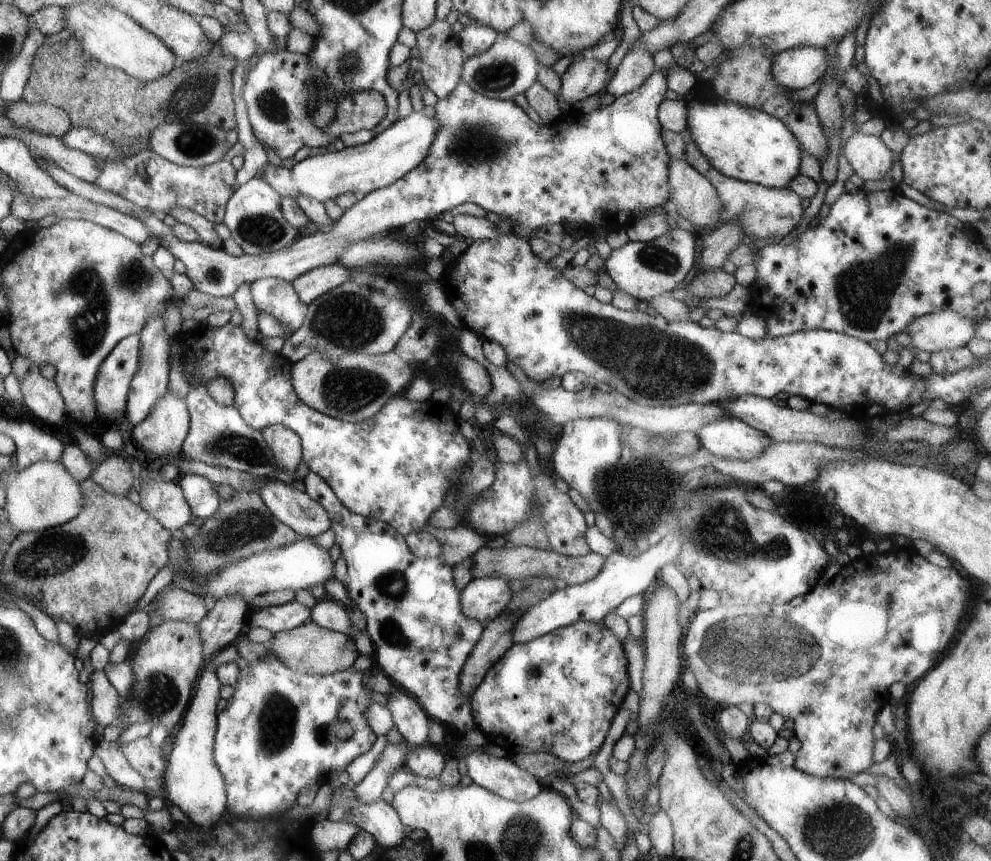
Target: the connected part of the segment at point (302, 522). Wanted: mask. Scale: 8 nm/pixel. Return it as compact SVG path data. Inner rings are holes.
M269 481L259 495L268 510L300 537L313 539L330 528L328 513L306 491L292 488L288 483Z

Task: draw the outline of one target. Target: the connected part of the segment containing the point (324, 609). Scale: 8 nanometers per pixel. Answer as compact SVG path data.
M320 599L311 608L311 620L322 628L344 633L352 638L353 624L350 610L336 600Z

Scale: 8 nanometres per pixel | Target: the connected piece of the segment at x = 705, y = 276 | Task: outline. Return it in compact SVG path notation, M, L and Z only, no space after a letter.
M724 269L698 274L688 282L687 286L678 286L671 293L675 299L684 302L692 296L698 299L718 298L726 296L736 286L734 275L728 274Z

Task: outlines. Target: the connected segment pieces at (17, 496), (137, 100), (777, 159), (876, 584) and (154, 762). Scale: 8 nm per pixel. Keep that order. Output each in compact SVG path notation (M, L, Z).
M38 461L11 475L7 484L2 484L7 501L4 510L17 533L48 530L59 527L76 518L85 505L82 482L76 481L58 461Z
M68 33L48 39L33 56L31 73L24 87L22 100L28 103L48 103L64 109L76 128L84 127L96 131L112 145L121 149L126 157L133 157L151 149L151 134L164 123L188 123L218 125L230 131L236 126L234 102L232 101L231 72L238 60L227 57L214 45L208 58L186 61L167 75L153 81L139 81L123 70L103 65L93 57L81 42Z
M694 98L686 100L687 129L698 150L718 172L731 179L745 183L756 183L765 187L786 188L800 170L800 143L790 129L775 116L763 110L747 107L732 101L719 99L702 102Z
M911 547L902 549L894 548L887 553L874 555L862 555L853 561L846 560L841 571L830 581L822 586L816 585L799 606L790 603L781 605L757 604L726 606L718 604L712 609L696 611L689 621L687 631L682 638L684 667L694 673L697 688L707 700L714 700L721 706L744 704L767 704L773 712L778 712L784 719L792 718L794 724L793 734L800 740L800 749L795 754L795 767L807 775L831 779L848 779L852 775L866 770L873 764L873 746L875 739L872 735L872 727L877 722L877 715L883 705L889 700L888 690L894 682L903 682L907 686L920 680L929 670L942 660L945 652L950 650L955 642L964 620L964 612L968 606L972 606L972 590L970 582L950 567L938 567L930 563L926 557L919 555Z
M148 737L122 744L121 751L138 774L144 778L162 780L162 774L165 774L167 770L166 760L162 758L160 750L152 746Z

